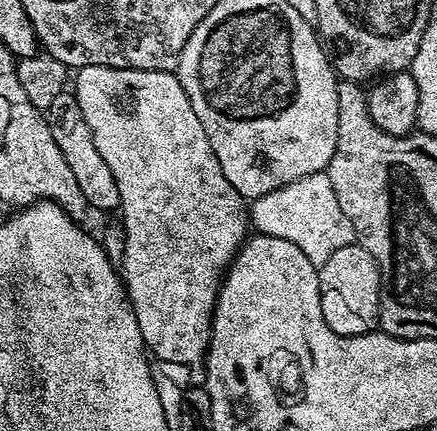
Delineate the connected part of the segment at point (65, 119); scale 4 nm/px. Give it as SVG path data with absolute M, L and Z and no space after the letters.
M70 90L63 91L61 97L53 100L53 105L45 112L49 133L53 133L53 141L61 148L65 162L69 164L73 177L81 193L85 193L85 201L96 212L115 211L119 205L119 190L113 177L113 169L105 165L105 157L93 141L93 133L89 133L89 124L85 121L85 113L81 113L81 105L77 105L77 97Z

